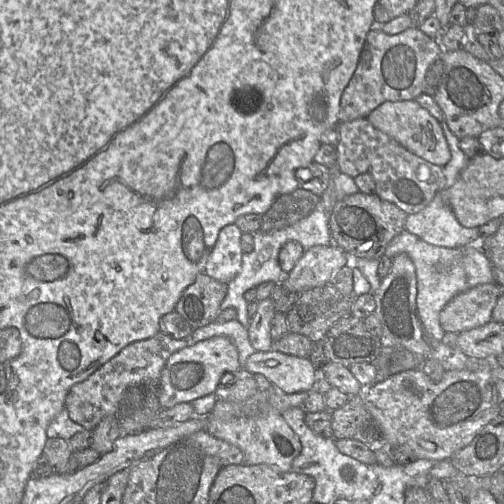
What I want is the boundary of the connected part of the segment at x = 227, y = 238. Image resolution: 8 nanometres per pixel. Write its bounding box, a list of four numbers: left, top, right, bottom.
[205,224,242,284]

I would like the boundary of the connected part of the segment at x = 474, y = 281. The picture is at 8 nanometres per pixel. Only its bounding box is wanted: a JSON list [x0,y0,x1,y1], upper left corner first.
[385,230,495,340]

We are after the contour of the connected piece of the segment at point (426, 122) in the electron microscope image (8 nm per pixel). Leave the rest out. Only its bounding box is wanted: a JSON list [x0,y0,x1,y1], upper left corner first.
[367,100,451,167]

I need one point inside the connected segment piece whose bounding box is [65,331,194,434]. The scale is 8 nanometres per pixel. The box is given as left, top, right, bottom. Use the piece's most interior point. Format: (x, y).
(127, 386)

